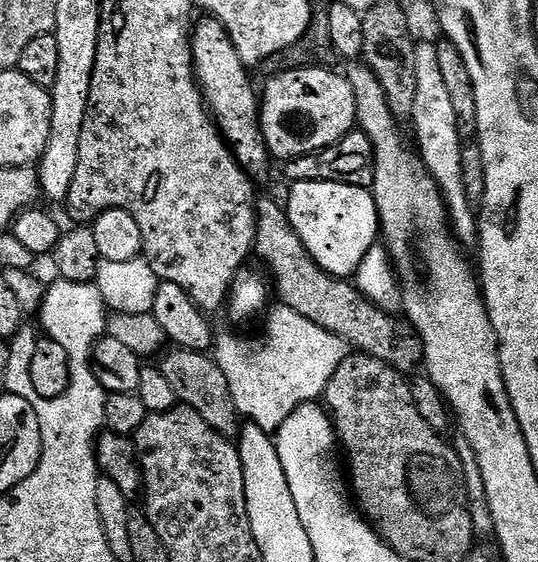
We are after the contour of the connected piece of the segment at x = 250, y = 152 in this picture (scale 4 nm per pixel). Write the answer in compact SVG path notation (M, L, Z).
M204 17L195 24L192 37L192 69L196 73L196 82L204 94L204 105L216 124L225 143L236 156L241 167L261 181L268 175L270 156L264 134L260 128L260 99L258 91L252 88L249 68L238 57L236 46L228 36L228 31L216 19Z

